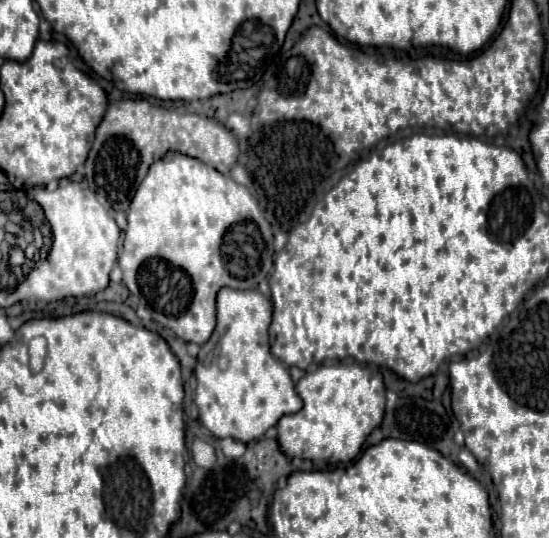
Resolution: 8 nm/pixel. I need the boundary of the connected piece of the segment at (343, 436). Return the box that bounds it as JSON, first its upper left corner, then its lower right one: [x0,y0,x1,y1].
[278,363,386,461]

